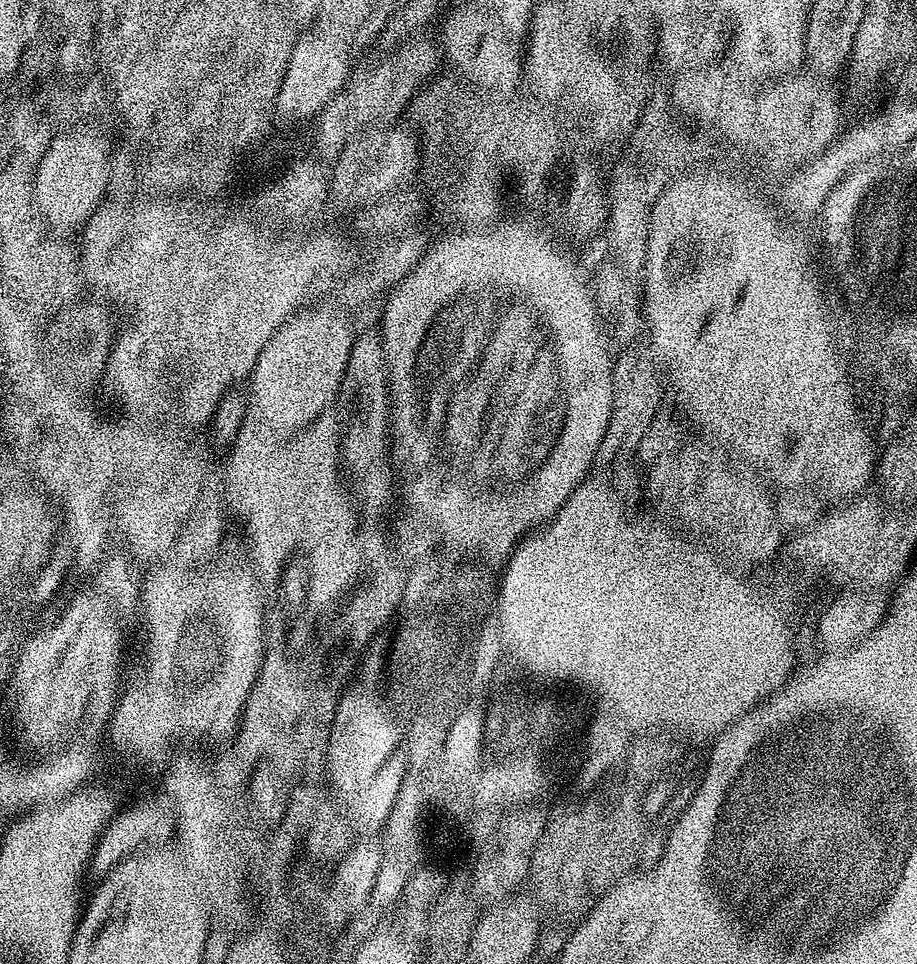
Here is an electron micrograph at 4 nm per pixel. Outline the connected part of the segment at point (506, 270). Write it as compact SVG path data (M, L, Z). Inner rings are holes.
M505 219L503 222L492 225L491 228L481 228L479 230L460 230L457 236L448 236L445 240L440 240L436 245L429 247L425 251L423 258L416 264L416 269L410 273L405 280L401 280L392 289L387 297L388 305L384 308L384 328L382 327L382 339L384 342L384 354L388 358L388 378L390 381L390 463L394 473L395 483L404 491L404 496L408 499L408 504L413 513L428 525L429 529L437 537L440 536L457 553L468 558L475 558L477 561L500 560L507 561L516 545L529 535L533 530L547 525L558 514L558 510L574 494L574 490L589 479L591 468L596 464L596 451L598 442L602 442L602 434L606 434L606 422L610 422L610 410L614 402L614 382L612 381L612 365L614 363L613 353L608 353L610 349L609 341L604 335L604 330L600 326L600 319L596 313L596 303L592 297L589 277L580 273L580 268L563 252L560 248L552 245L552 240L535 224L532 220L512 220Z

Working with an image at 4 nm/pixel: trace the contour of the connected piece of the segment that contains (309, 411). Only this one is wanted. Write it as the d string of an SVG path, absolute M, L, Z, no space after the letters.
M325 304L301 309L271 336L270 342L259 354L250 377L250 398L255 413L257 410L271 435L278 438L299 435L302 429L315 423L317 417L323 415L329 409L327 407L331 403L333 405L339 397L342 374L345 373L354 339L354 331L339 312L337 307Z

